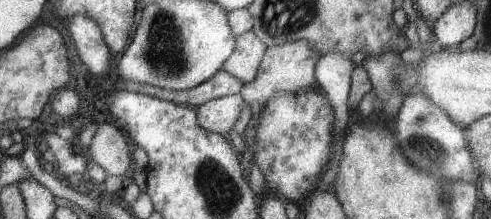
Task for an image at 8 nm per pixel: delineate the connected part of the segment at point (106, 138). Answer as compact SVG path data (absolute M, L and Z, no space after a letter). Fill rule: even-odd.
M108 122L96 126L94 137L86 149L90 158L108 175L124 176L130 166L130 148L126 136Z

